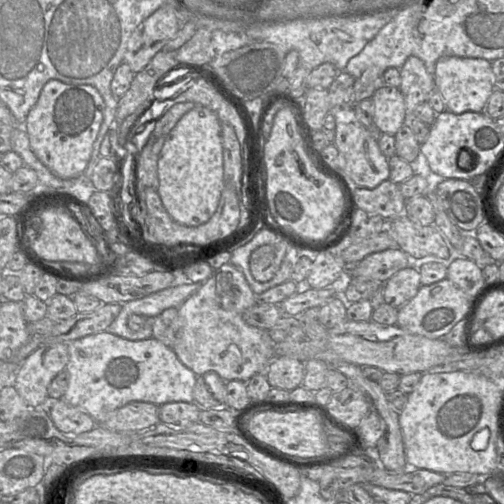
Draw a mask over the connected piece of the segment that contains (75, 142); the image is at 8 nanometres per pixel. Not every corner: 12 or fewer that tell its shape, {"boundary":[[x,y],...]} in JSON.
{"boundary":[[49,80],[22,127],[39,161],[73,179],[89,163],[104,100]]}

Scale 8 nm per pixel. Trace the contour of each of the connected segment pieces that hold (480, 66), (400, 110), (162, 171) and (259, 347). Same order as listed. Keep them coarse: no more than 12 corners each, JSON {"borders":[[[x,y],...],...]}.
{"borders":[[[443,56],[433,76],[447,111],[482,112],[491,62]],[[380,86],[373,124],[394,135],[406,116],[399,87]],[[197,105],[160,152],[175,222],[212,217],[224,188],[221,121]],[[228,263],[178,307],[173,351],[197,376],[246,382],[275,358]]]}

